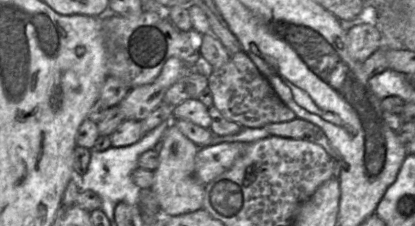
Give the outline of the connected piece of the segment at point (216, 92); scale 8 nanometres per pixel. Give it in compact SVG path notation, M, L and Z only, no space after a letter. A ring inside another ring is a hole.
M242 50L232 55L229 61L220 68L210 69L208 88L213 96L212 106L215 106L227 120L236 122L243 128L263 128L266 124L288 122L296 118L296 114L282 102L268 80Z

